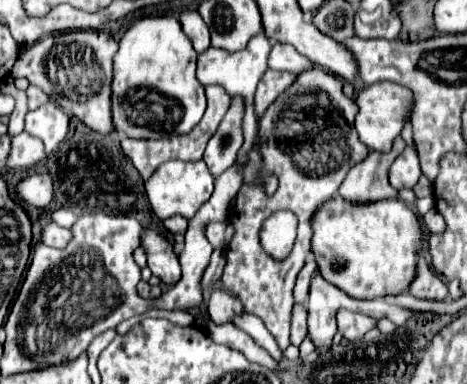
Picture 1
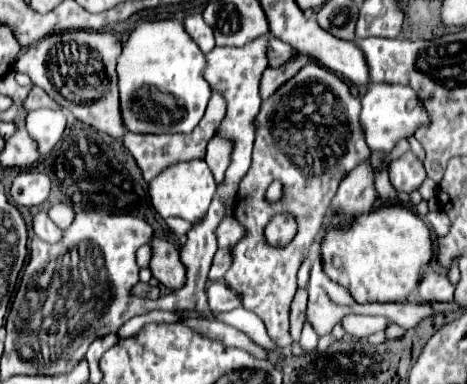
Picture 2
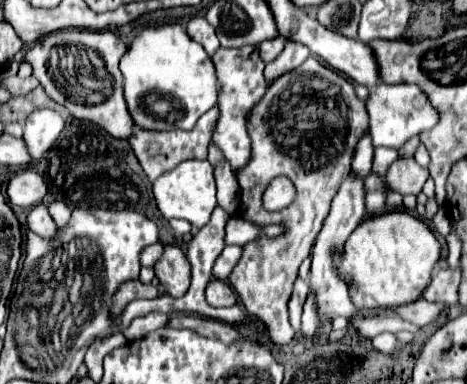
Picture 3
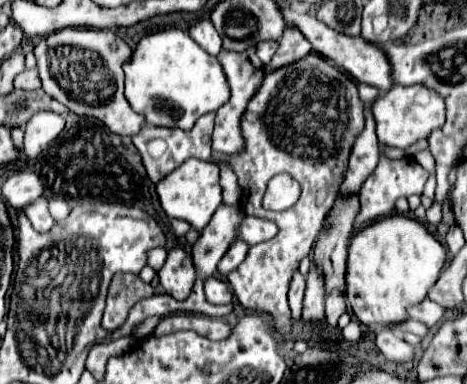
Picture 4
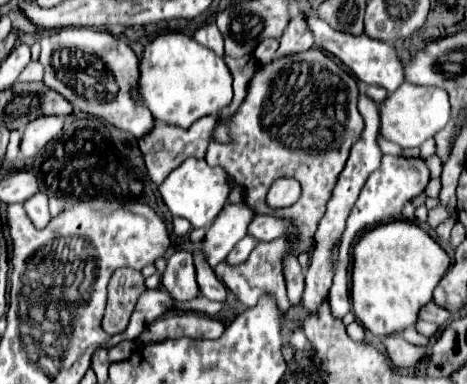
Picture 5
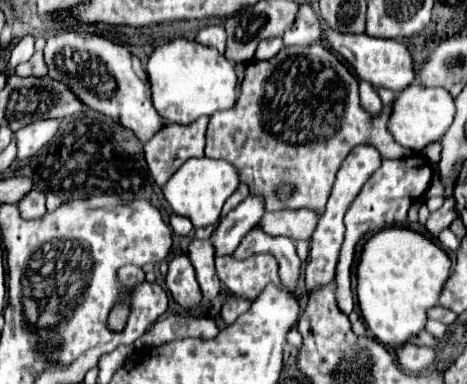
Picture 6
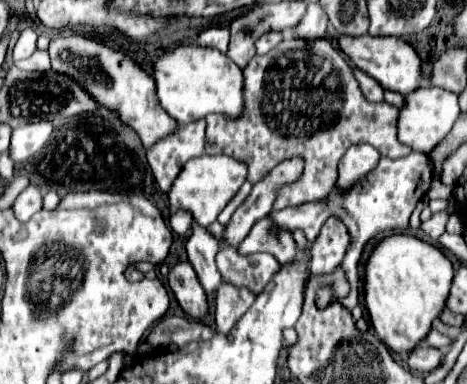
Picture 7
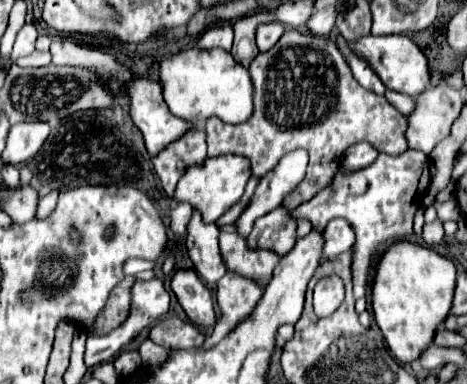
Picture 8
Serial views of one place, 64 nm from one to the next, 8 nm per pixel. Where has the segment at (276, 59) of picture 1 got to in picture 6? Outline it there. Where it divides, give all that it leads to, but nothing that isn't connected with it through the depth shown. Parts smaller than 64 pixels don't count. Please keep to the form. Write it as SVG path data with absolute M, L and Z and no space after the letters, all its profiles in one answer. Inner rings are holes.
M268 38L268 40L262 40L258 44L258 50L256 50L256 58L258 60L268 60L272 58L280 48L282 48L282 38Z

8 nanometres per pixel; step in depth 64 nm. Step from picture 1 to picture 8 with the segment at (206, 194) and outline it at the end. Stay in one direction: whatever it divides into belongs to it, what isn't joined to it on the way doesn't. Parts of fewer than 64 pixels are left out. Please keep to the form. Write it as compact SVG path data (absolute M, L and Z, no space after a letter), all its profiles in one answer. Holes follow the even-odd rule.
M224 154L224 156L208 158L204 164L196 166L196 168L188 168L188 172L180 178L174 200L190 202L194 208L198 208L202 212L204 222L216 222L224 212L228 212L242 198L250 176L252 176L250 160L244 156Z

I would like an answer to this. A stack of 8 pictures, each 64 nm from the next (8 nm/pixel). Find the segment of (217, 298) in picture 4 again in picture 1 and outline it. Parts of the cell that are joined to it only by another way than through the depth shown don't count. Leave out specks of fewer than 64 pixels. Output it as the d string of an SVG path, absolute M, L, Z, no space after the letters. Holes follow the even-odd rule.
M214 288L208 300L208 316L216 324L232 322L232 316L244 312L240 300L224 288Z

